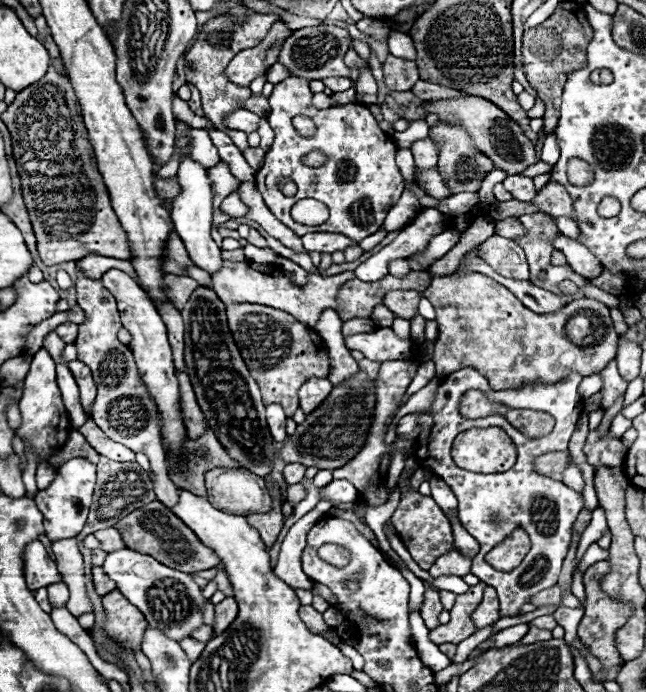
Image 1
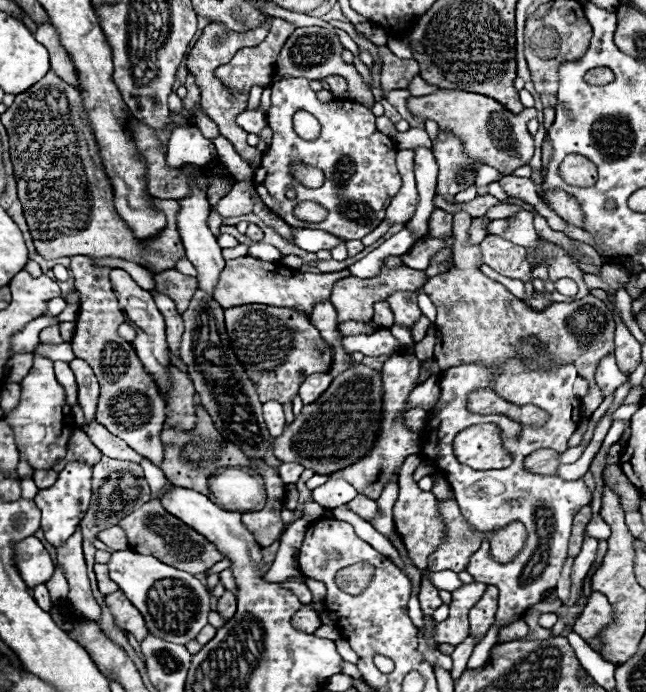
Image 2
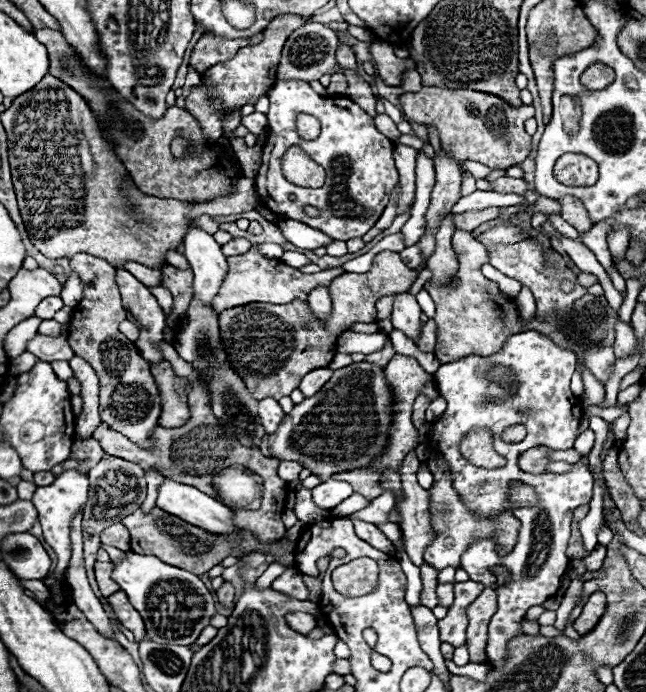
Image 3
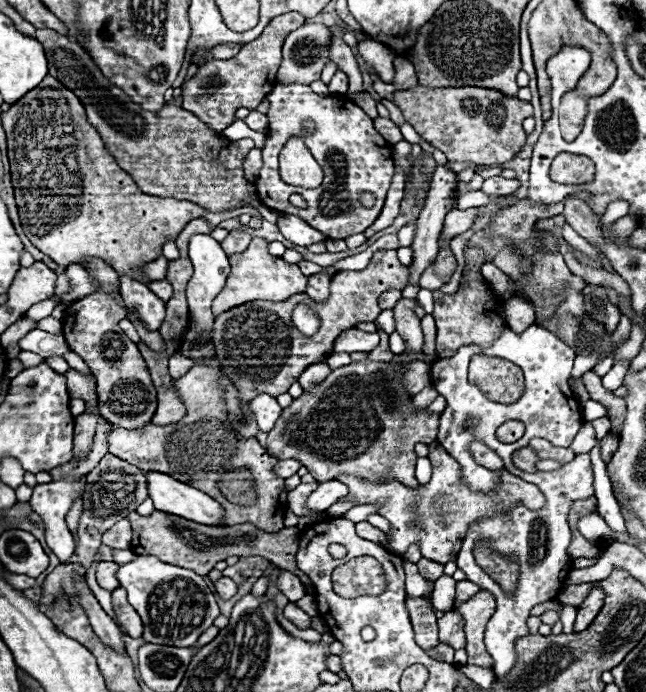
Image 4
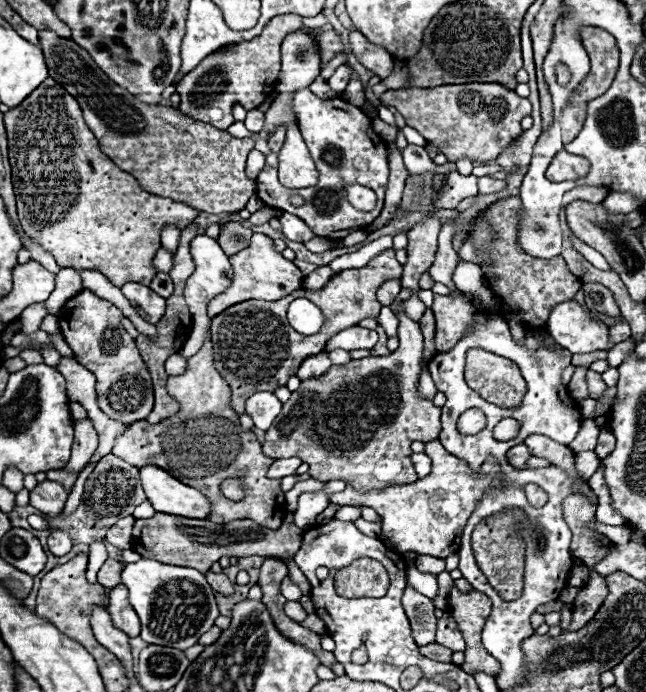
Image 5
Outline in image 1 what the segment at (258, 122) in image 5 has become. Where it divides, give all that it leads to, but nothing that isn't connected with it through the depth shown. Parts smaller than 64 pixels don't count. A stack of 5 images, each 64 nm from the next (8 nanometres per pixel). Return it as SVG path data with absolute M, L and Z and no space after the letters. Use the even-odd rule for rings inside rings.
M238 108L230 114L226 114L226 128L234 128L234 130L240 130L240 132L256 132L258 130L258 122L260 122L260 116L256 116L254 112L248 112L244 108Z

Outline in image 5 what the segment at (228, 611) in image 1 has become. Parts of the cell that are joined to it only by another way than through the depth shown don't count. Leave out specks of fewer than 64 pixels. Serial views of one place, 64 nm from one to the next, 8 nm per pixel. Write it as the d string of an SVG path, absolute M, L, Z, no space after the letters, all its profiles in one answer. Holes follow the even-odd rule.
M206 572L206 580L208 584L222 596L228 596L234 592L234 584L228 580L226 574L212 574L212 572Z

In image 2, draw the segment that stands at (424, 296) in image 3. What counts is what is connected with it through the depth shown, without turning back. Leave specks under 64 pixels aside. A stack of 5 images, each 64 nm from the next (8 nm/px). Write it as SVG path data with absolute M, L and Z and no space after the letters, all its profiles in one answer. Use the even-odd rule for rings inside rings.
M424 293L418 295L418 306L423 316L426 316L431 322L436 318L436 307Z

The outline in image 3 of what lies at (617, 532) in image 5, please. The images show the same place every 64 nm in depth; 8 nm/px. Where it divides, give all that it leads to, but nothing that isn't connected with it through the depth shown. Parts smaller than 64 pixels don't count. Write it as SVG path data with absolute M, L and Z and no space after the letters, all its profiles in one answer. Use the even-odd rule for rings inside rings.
M592 470L592 476L596 480L596 486L594 486L594 496L590 500L590 512L588 516L580 522L580 532L582 532L582 538L584 538L584 548L586 548L586 556L590 556L590 552L594 550L596 546L596 532L604 526L604 518L602 518L602 496L604 496L604 486L600 482L600 476Z

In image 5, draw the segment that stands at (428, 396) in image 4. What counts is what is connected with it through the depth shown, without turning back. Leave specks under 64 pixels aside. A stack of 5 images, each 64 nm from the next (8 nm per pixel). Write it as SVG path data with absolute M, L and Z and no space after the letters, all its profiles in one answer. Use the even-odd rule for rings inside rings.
M424 370L422 374L420 374L420 386L418 386L418 394L422 396L422 398L426 398L426 400L434 400L434 396L436 396L436 386L434 386L434 382L432 382L432 378L430 378L430 374L428 374L428 370Z

